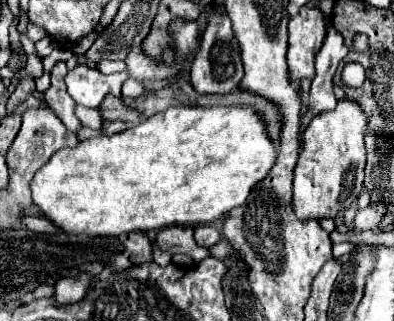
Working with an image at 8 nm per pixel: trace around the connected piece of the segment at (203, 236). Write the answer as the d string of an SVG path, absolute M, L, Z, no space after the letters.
M198 225L194 227L194 239L202 247L212 247L220 241L220 233L210 225Z

